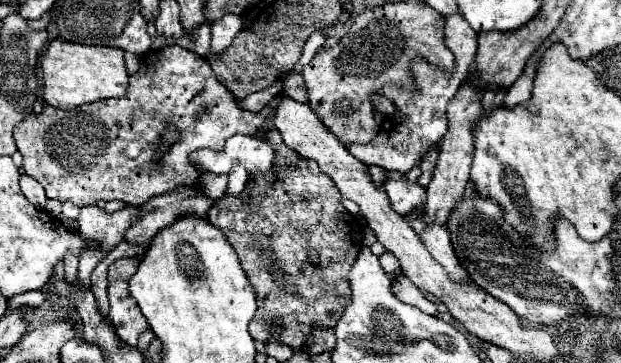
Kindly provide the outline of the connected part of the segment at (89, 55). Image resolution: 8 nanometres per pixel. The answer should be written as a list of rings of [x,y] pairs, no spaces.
[[[54,39],[42,61],[42,97],[48,105],[60,109],[74,109],[84,103],[94,103],[110,97],[122,97],[128,87],[128,71],[124,65],[124,51],[114,47],[90,47]]]

